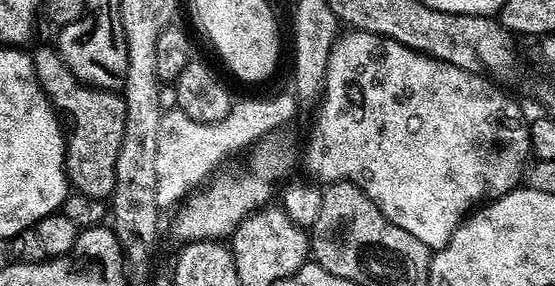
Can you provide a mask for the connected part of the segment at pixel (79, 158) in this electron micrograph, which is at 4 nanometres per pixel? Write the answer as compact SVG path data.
M55 46L40 47L31 52L34 73L42 85L42 89L52 100L57 112L68 114L72 122L72 131L66 135L66 150L64 152L64 169L68 172L68 182L77 192L92 198L107 200L115 189L115 162L118 161L119 146L122 145L123 122L126 121L126 105L123 94L114 91L102 91L98 87L90 87L81 83L74 73L64 64L64 58Z

